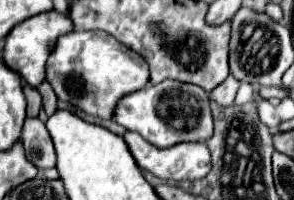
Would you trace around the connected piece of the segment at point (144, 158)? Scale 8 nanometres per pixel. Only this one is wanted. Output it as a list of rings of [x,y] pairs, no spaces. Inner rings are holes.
[[[127,131],[123,135],[135,163],[139,165],[139,169],[143,171],[149,171],[153,175],[157,175],[159,179],[173,179],[173,181],[195,181],[195,179],[201,179],[205,177],[209,171],[211,171],[211,155],[209,155],[209,149],[205,143],[179,143],[179,145],[173,145],[173,147],[167,147],[167,149],[159,149],[155,145],[151,145],[149,141],[145,141],[139,133],[133,133],[133,131]]]

